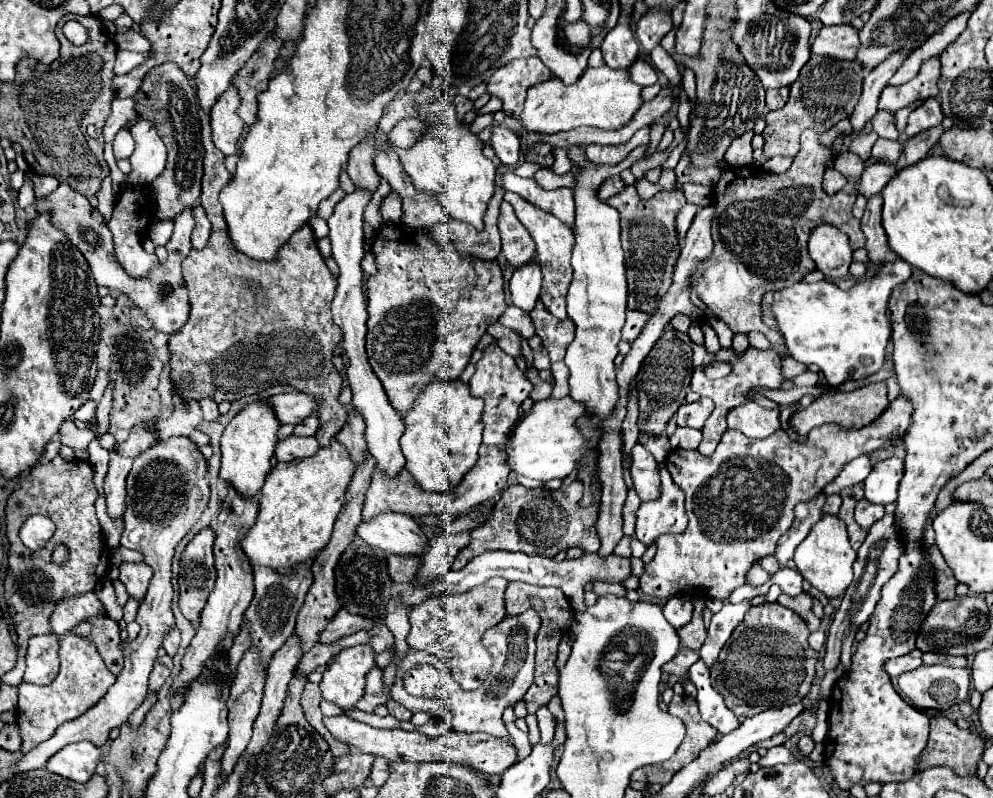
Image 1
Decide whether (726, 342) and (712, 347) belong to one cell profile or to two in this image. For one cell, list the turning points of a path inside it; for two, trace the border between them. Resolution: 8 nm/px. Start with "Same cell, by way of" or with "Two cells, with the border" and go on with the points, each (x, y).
Two cells, with the border (709, 322), (709, 324), (714, 328), (714, 331), (718, 333), (718, 341), (720, 341), (720, 347), (722, 348)

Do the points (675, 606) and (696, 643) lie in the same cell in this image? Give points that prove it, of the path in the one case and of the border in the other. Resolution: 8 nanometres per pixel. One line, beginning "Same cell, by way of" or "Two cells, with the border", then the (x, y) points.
Two cells, with the border (677, 630), (681, 629), (682, 627), (685, 627), (693, 619), (693, 614), (695, 611), (694, 599)

